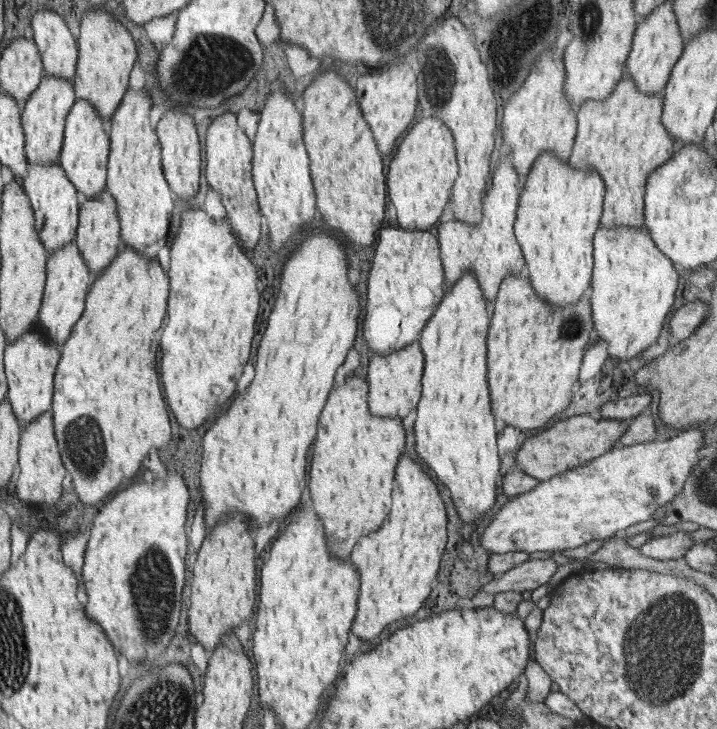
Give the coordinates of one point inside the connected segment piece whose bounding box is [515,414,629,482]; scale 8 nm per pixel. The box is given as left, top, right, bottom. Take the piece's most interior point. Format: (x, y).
(570, 443)

